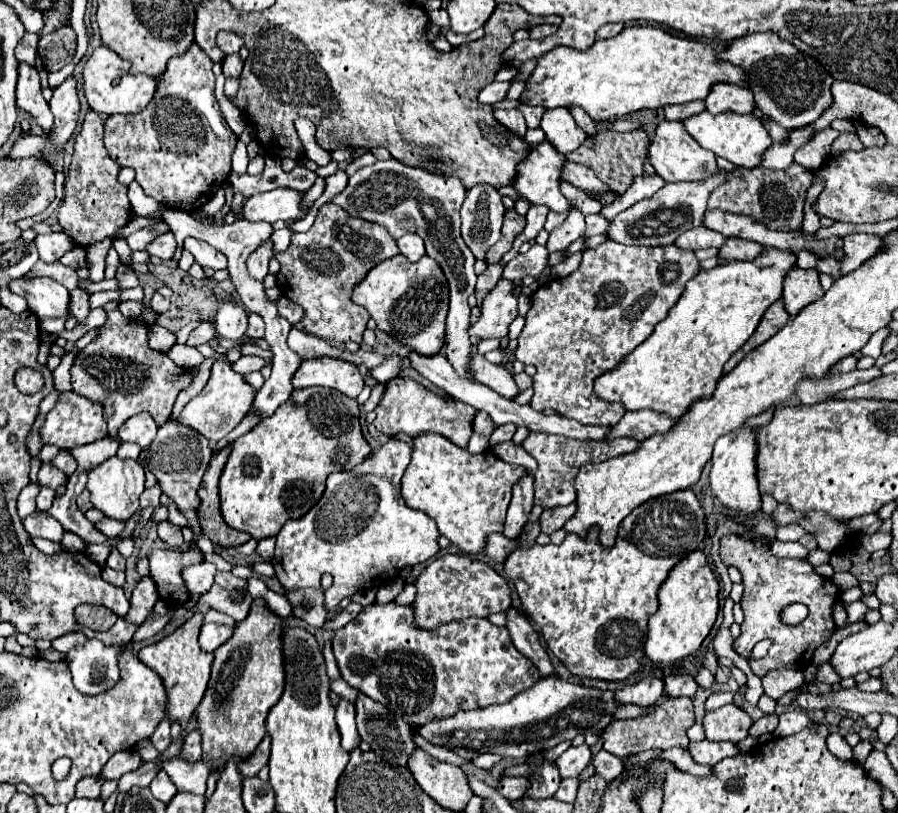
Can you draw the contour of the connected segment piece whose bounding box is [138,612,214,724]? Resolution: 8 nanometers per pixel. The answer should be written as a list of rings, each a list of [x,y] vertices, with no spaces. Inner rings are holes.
[[[196,612],[176,632],[172,632],[170,636],[162,638],[156,644],[144,646],[138,652],[138,658],[162,678],[166,692],[168,692],[168,718],[178,720],[180,724],[186,722],[186,718],[190,718],[190,714],[194,714],[196,706],[200,704],[206,684],[208,684],[208,678],[210,678],[212,660],[214,660],[214,656],[204,652],[198,644],[202,622],[204,622],[204,616]]]

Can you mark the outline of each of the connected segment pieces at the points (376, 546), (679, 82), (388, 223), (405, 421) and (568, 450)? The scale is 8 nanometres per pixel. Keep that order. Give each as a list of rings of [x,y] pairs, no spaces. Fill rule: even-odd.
[[[390,438],[378,452],[372,452],[356,468],[330,474],[326,490],[318,504],[312,506],[310,512],[300,520],[286,522],[286,526],[276,536],[276,554],[272,558],[272,566],[276,570],[276,578],[284,588],[320,588],[320,578],[328,572],[332,574],[334,584],[326,590],[326,608],[332,610],[358,590],[380,586],[382,576],[392,574],[394,580],[402,568],[422,564],[440,550],[440,534],[432,518],[418,510],[410,510],[400,496],[400,480],[410,464],[410,454],[412,448],[406,442]]]
[[[650,24],[626,26],[618,36],[596,40],[592,48],[578,52],[558,46],[540,56],[536,70],[526,80],[524,104],[544,108],[584,108],[592,120],[616,120],[638,110],[658,110],[666,104],[704,100],[718,82],[748,86],[740,68],[718,60],[722,42],[680,38]]]
[[[390,158],[386,162],[376,162],[354,172],[348,180],[346,190],[338,194],[332,202],[342,206],[350,216],[360,216],[364,220],[386,226],[392,238],[398,238],[406,232],[418,232],[420,238],[424,238],[426,254],[440,264],[450,284],[450,312],[446,320],[448,344],[444,348],[444,356],[450,360],[454,370],[458,370],[458,374],[470,378],[470,370],[466,370],[466,358],[470,358],[472,352],[468,340],[468,298],[476,286],[476,258],[474,254],[470,254],[470,248],[464,244],[460,236],[460,206],[464,202],[464,196],[466,188],[456,178],[430,174],[422,168],[410,168]]]
[[[396,376],[386,384],[386,392],[382,402],[376,406],[376,420],[374,426],[392,436],[396,432],[404,432],[410,436],[418,436],[422,432],[438,432],[452,440],[456,446],[468,446],[468,440],[472,436],[472,420],[476,416],[476,410],[472,406],[466,406],[458,400],[446,400],[440,394],[434,394],[420,382],[408,378],[408,376]]]
[[[530,432],[528,438],[522,442],[522,448],[536,458],[538,470],[534,472],[534,504],[542,508],[556,508],[556,506],[566,506],[576,502],[576,494],[572,488],[574,474],[578,474],[578,468],[588,464],[588,462],[604,462],[608,458],[624,456],[630,454],[638,448],[640,444],[630,438],[610,438],[608,442],[578,442],[566,436],[554,436],[546,432]]]

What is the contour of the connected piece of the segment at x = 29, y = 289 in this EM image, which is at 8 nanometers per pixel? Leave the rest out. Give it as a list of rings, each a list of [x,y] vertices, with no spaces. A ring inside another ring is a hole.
[[[20,276],[12,278],[8,286],[14,294],[28,300],[30,312],[42,318],[68,318],[68,290],[48,276]]]

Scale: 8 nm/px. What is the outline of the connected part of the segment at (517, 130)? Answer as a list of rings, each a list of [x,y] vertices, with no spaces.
[[[496,108],[494,110],[494,116],[498,122],[502,122],[506,128],[510,128],[514,134],[518,136],[524,136],[526,134],[526,122],[524,122],[524,116],[518,108],[514,110],[506,110],[506,108]]]

